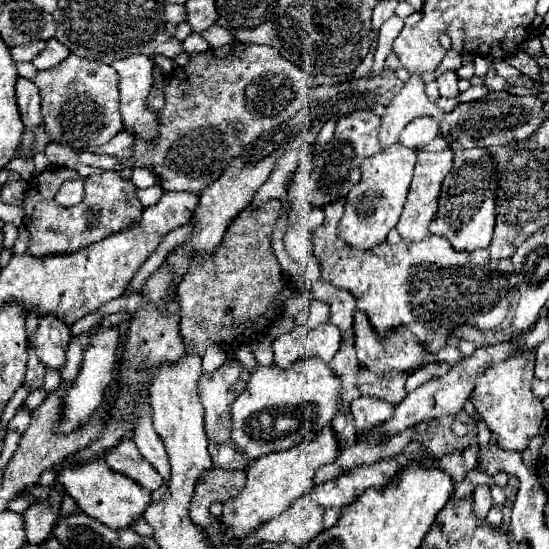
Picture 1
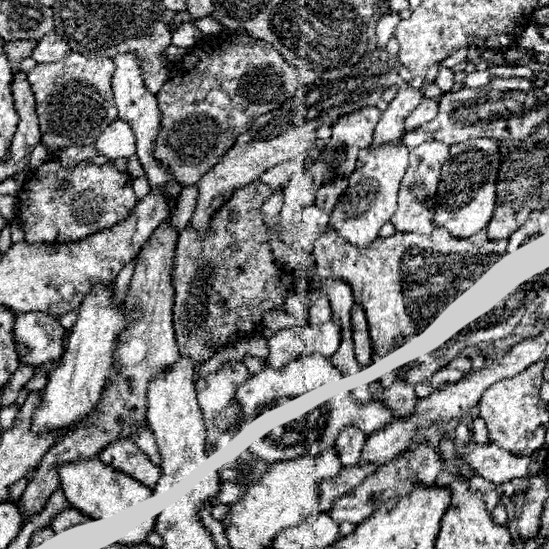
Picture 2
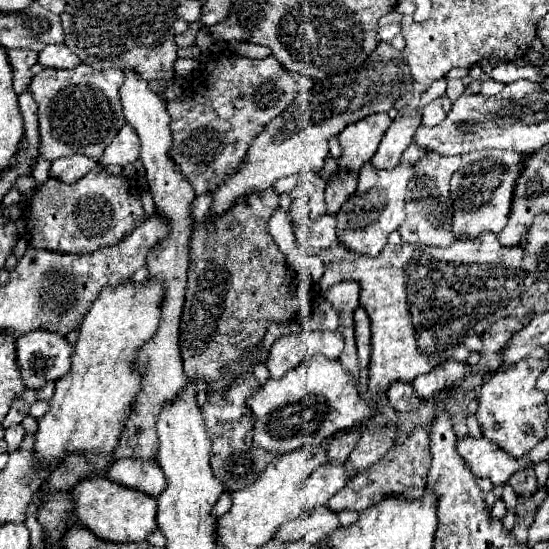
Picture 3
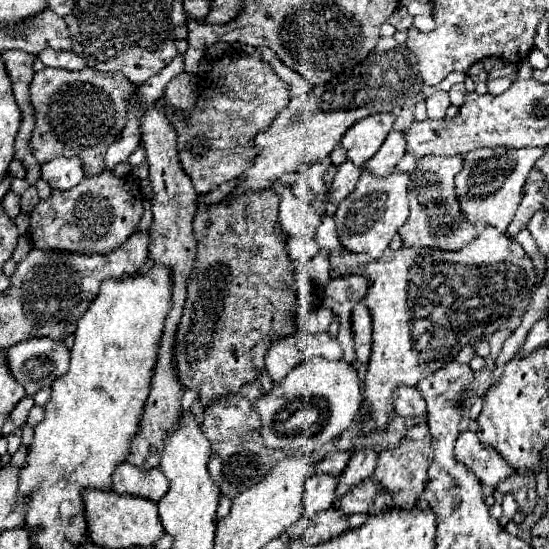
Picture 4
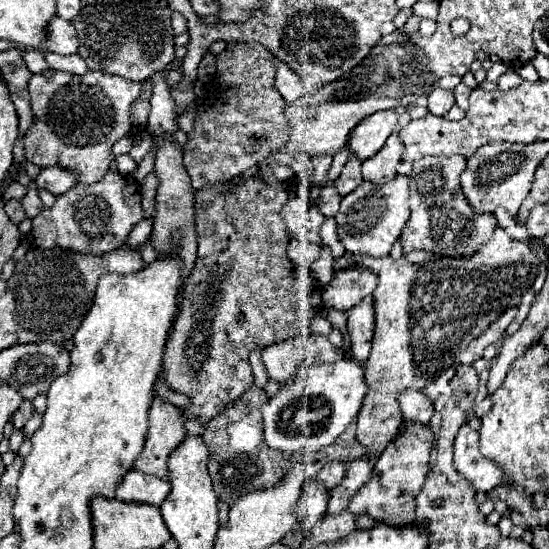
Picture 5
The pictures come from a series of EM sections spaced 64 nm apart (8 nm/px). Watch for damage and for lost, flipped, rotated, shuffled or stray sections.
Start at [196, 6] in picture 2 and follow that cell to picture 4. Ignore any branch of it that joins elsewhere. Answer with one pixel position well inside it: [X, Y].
[224, 5]

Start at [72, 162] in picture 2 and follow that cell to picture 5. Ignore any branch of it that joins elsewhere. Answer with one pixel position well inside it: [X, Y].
[55, 179]

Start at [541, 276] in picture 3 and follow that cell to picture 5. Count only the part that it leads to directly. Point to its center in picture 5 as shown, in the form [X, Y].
[547, 223]

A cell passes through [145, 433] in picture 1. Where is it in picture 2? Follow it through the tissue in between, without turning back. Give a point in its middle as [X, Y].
[146, 443]

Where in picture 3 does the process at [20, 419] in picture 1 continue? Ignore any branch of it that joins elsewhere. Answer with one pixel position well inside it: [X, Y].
[15, 436]

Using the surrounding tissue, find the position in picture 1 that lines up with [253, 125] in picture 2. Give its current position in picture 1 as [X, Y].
[260, 135]

